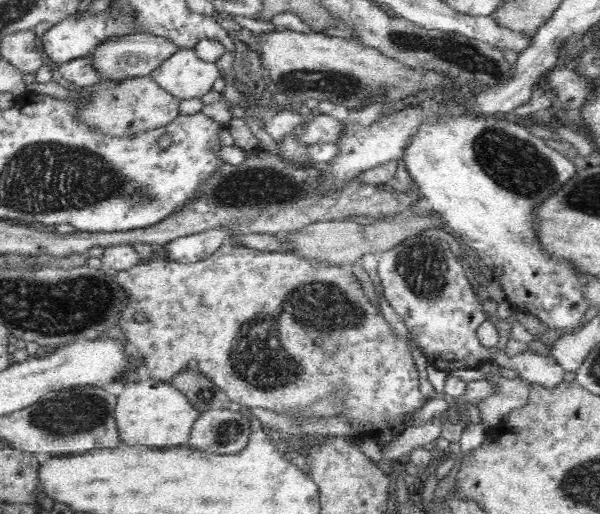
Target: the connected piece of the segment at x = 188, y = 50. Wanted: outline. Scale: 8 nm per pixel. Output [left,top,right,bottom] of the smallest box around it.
[150,47,221,100]

